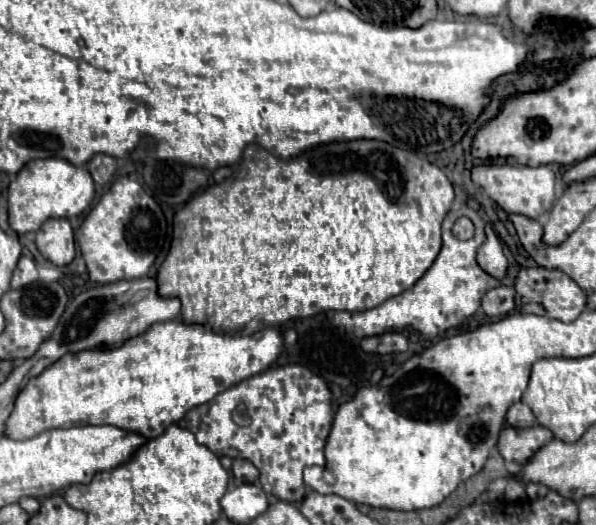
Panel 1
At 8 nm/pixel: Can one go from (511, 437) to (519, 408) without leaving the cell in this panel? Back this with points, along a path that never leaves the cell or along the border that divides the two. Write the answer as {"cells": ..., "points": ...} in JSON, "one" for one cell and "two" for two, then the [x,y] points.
{"cells":"two","points":[[506,425],[512,426],[513,428],[525,429],[537,424]]}

